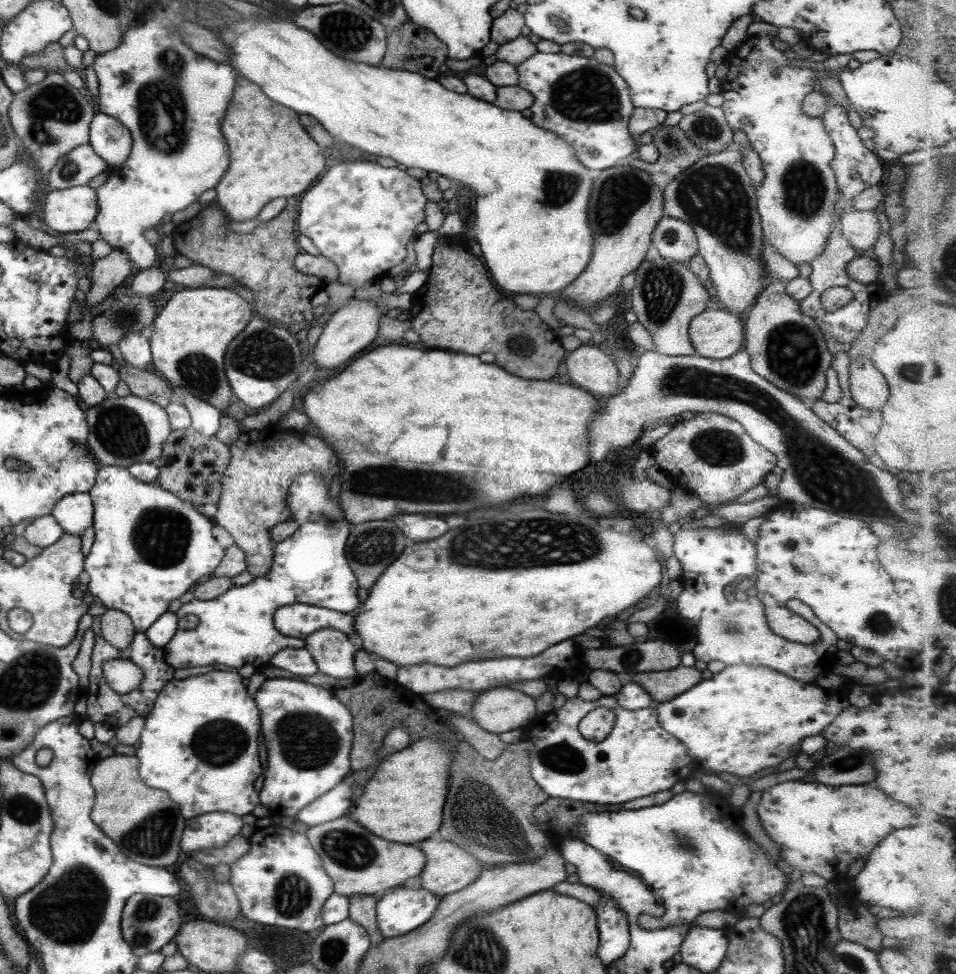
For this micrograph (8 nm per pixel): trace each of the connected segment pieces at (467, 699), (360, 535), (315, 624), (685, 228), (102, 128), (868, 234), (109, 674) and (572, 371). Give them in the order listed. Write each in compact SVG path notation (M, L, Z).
M441 690L441 692L429 692L421 694L421 698L432 709L443 708L451 713L461 715L461 717L472 718L471 708L475 702L475 697L483 690Z
M371 520L351 526L344 551L348 565L355 575L359 588L369 588L375 584L377 576L403 552L406 538L391 520Z
M295 603L276 608L273 624L279 634L293 640L303 640L319 628L335 628L349 636L353 634L353 617L353 613L342 614L328 608Z
M662 216L653 229L651 245L659 257L687 264L697 252L695 233L686 222Z
M95 112L88 128L88 143L93 152L110 168L117 168L129 157L132 139L118 120Z
M847 210L839 217L839 230L855 251L869 250L877 242L879 224L874 210Z
M128 659L103 660L101 675L105 679L105 685L109 685L113 692L124 695L139 686L143 679L143 670L139 670Z
M581 344L572 352L565 353L563 363L573 385L589 395L604 399L619 390L619 372L612 357L605 356L596 346Z

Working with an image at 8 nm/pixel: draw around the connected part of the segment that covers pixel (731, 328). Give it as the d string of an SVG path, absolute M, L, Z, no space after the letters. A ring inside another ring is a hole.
M709 306L689 320L688 336L695 354L722 360L743 347L745 333L742 318L724 308Z

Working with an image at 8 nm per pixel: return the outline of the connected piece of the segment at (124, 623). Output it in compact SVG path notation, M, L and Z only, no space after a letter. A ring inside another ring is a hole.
M105 609L104 612L99 621L101 637L117 650L127 648L136 633L131 619L121 611Z

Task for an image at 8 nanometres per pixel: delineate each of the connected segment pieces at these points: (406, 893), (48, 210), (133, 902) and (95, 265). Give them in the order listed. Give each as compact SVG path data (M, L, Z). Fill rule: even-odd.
M403 886L383 892L379 895L379 900L376 900L375 905L377 931L381 933L381 937L388 939L406 935L408 932L416 930L418 926L433 916L433 911L439 905L441 898L441 896L421 888L411 890L411 888L404 888Z
M87 185L47 192L42 222L61 234L92 228L97 215L95 189Z
M133 894L125 900L120 914L120 931L131 953L139 958L149 952L158 952L173 939L182 922L179 919L177 897Z
M121 248L112 249L105 257L89 263L91 287L85 292L85 301L81 305L82 317L86 318L89 308L97 306L107 295L129 276L129 256Z

